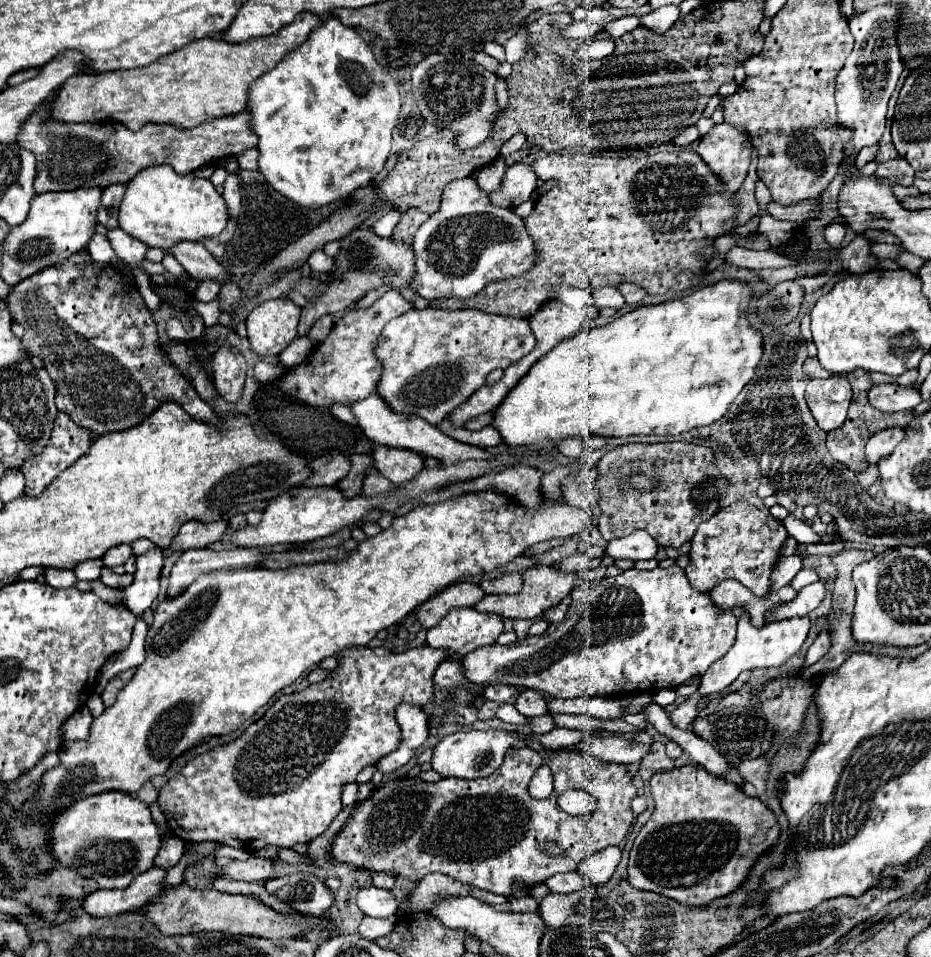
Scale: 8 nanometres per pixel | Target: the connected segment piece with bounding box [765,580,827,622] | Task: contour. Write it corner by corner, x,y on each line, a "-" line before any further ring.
817,580
809,586
805,586
795,600
791,600
789,604
785,604
783,608
779,608
769,620
765,622
775,622
775,620
783,620
783,618
793,618
793,616
807,616
809,612
813,612
825,598
827,594
827,582
825,580

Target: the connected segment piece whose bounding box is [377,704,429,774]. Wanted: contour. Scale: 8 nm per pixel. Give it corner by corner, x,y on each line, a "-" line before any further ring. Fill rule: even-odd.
401,704
397,708
397,722
403,730
403,738
397,750
393,750
391,754
383,756
377,762
377,770
387,774
393,772
397,768
401,768
405,762
411,760
411,756
415,754
417,748
423,746
423,742
427,740
427,732
429,732
429,722
427,722
427,714
411,704

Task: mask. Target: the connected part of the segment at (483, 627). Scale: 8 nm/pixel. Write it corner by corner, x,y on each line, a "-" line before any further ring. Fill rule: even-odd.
453,608
435,628
427,630
431,648
449,648
451,660
459,660
475,648
491,646
503,632
503,620
493,612

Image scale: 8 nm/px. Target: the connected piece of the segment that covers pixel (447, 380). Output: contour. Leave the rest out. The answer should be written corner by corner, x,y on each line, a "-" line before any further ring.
425,308
409,310
407,314
391,320
379,338
377,358
383,360
383,376
379,380
377,394
387,400
395,412
407,412
425,418
429,424
439,424
451,410
463,404
471,394
485,386
485,378
495,368
509,368
535,348
537,340
531,332
529,320
509,318
499,314
487,314
483,310
443,310

